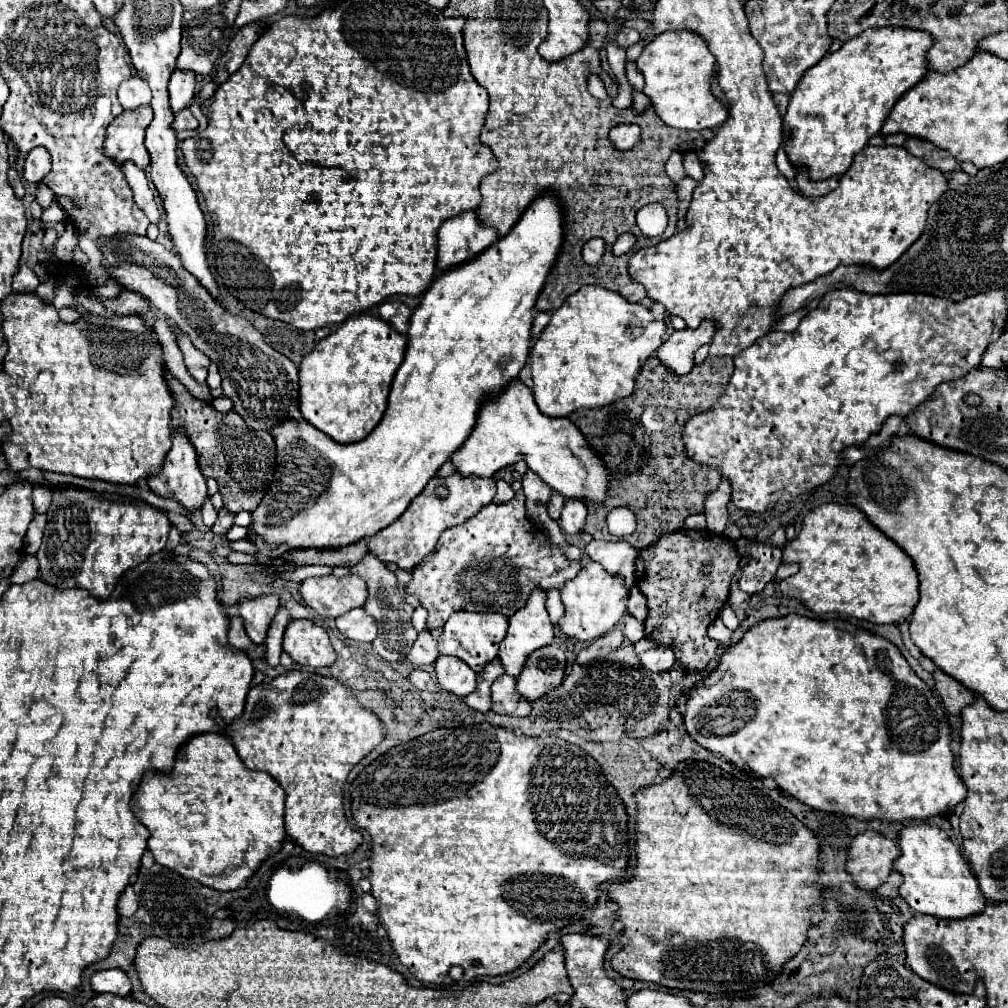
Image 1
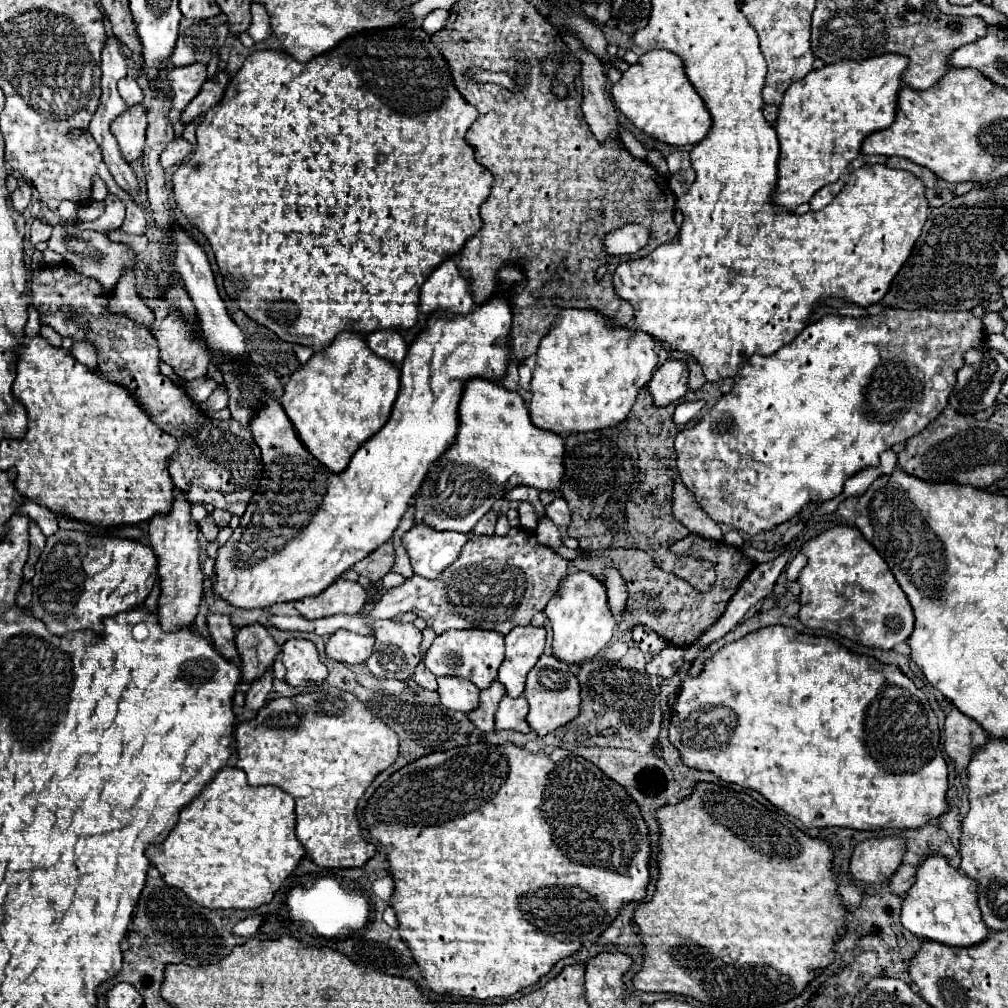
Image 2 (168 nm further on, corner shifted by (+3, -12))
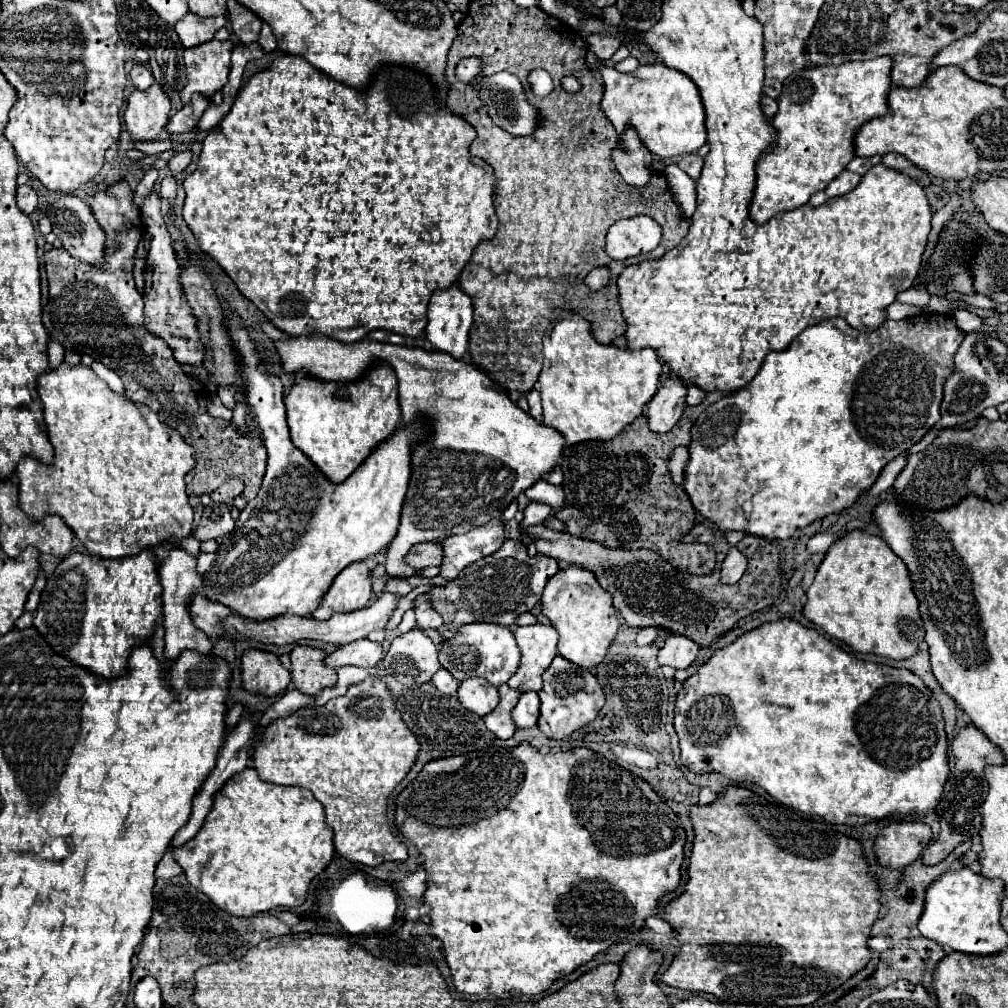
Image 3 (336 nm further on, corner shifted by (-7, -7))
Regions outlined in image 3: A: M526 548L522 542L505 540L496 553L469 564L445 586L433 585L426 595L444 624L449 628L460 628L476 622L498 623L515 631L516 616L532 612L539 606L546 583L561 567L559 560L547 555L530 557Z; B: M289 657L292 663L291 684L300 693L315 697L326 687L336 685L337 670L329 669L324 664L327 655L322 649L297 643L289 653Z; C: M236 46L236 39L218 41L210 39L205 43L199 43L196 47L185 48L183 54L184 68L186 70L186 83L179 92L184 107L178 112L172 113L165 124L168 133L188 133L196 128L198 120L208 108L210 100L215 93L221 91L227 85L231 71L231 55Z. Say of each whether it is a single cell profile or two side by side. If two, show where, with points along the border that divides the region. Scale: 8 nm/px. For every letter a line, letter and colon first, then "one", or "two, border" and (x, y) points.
A: one
B: one
C: two, border (209, 100), (203, 94), (195, 92), (184, 104)

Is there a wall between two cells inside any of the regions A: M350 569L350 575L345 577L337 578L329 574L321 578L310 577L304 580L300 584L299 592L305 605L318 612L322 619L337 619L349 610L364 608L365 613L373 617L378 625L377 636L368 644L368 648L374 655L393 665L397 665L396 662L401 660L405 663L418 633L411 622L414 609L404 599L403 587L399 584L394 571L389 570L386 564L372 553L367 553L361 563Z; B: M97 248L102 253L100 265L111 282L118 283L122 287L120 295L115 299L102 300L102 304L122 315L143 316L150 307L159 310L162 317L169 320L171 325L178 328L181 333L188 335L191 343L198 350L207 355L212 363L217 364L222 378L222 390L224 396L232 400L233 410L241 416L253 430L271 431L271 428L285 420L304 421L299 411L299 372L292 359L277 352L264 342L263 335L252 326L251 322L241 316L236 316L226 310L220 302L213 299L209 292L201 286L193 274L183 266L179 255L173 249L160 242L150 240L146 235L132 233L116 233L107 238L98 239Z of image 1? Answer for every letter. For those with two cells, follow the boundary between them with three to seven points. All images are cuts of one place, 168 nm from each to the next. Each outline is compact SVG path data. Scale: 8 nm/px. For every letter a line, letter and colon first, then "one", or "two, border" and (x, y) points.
A: two, border (350, 574), (357, 575), (366, 583), (367, 596), (362, 607)
B: two, border (123, 288), (126, 287), (131, 291), (135, 291), (151, 306)

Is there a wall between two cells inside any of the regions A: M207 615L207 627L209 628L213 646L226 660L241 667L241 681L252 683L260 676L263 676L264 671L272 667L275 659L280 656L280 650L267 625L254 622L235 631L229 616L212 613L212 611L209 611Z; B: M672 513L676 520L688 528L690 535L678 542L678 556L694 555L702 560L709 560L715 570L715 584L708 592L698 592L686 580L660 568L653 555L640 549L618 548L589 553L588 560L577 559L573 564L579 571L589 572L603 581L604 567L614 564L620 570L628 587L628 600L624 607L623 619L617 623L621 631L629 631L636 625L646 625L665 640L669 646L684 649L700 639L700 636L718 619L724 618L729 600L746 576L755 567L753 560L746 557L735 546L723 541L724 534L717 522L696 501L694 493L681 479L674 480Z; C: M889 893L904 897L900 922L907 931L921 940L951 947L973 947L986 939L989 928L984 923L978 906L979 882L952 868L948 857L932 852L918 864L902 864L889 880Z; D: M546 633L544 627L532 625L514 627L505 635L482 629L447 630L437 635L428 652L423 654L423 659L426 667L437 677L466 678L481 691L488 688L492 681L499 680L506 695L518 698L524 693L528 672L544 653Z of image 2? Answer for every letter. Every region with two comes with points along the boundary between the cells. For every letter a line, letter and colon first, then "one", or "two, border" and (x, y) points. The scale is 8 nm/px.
A: two, border (235, 631), (234, 641), (240, 657), (240, 665)
B: two, border (691, 533), (696, 533), (708, 539), (722, 541)
C: two, border (917, 866), (914, 881), (905, 892), (904, 897)
D: two, border (505, 635), (504, 657), (497, 669), (497, 679)

